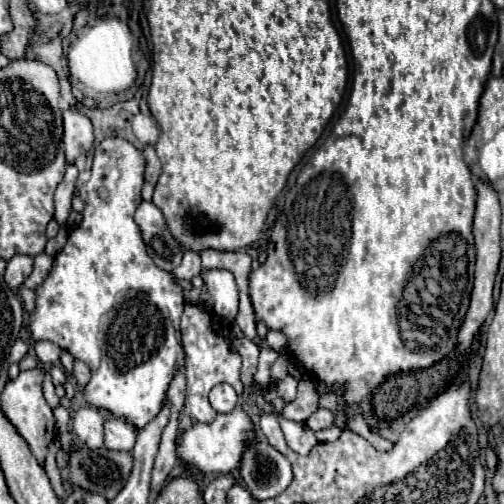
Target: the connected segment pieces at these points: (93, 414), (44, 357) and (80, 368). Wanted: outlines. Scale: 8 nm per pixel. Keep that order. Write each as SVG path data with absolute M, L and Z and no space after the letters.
M81 408L73 416L73 432L81 444L87 448L101 448L103 446L103 422L105 416L97 408Z
M35 342L35 354L41 364L59 364L61 348L53 342Z
M75 360L75 368L73 368L73 376L77 378L77 384L79 386L85 386L91 378L91 372L89 372L89 366L81 360Z

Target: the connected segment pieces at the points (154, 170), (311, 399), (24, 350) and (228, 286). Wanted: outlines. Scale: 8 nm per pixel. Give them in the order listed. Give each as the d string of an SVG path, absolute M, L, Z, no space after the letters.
M147 146L143 150L143 154L145 154L145 162L147 162L145 164L145 182L155 184L157 178L159 178L159 174L161 174L161 162L159 162L153 146Z
M301 380L299 386L297 386L295 400L287 402L281 408L279 416L287 418L287 420L293 420L293 422L307 422L307 418L319 408L317 400L319 400L319 394L317 394L313 382L311 380Z
M18 339L13 346L9 349L7 361L9 364L19 363L19 360L28 353L29 342L26 340Z
M209 270L201 274L211 294L211 312L219 316L223 322L231 322L237 314L237 284L233 282L233 274L227 270Z

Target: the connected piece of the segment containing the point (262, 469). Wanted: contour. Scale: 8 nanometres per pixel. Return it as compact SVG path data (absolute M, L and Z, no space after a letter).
M251 440L241 456L239 478L255 500L269 500L291 484L293 472L289 460L269 442Z

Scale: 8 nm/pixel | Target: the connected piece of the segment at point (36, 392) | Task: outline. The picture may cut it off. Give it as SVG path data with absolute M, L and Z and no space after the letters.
M33 368L33 370L21 370L15 380L7 380L3 392L1 392L1 408L5 416L13 422L13 426L19 430L19 434L27 440L33 456L43 464L49 440L55 438L55 418L51 408L47 406L43 398L43 370Z

